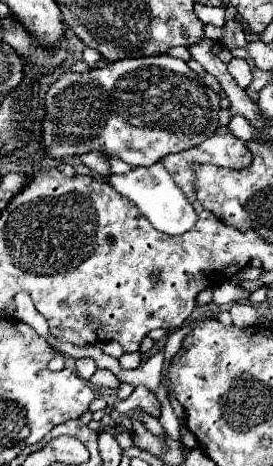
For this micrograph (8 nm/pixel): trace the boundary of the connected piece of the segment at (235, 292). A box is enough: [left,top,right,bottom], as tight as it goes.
[214,281,250,305]

